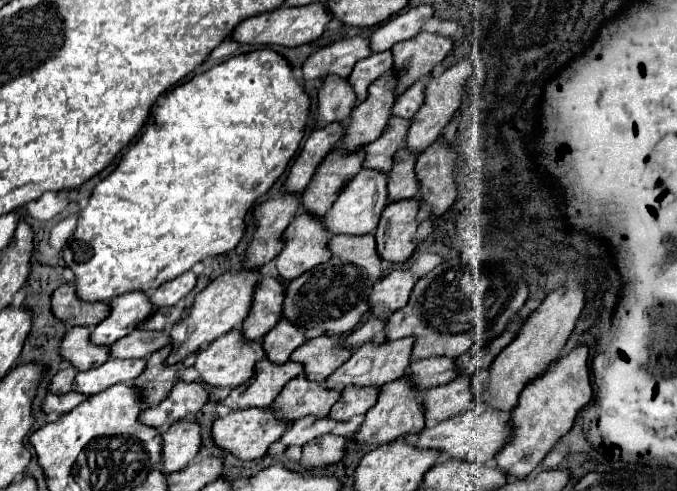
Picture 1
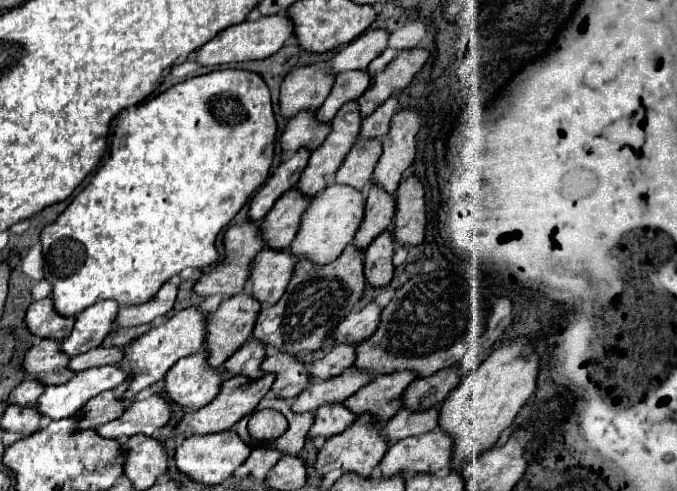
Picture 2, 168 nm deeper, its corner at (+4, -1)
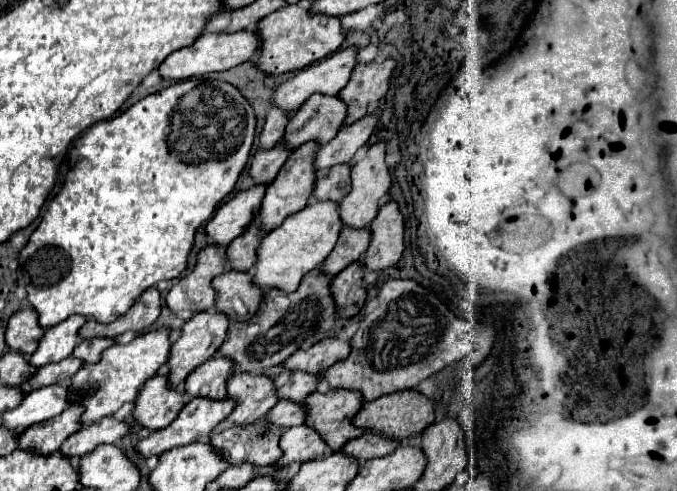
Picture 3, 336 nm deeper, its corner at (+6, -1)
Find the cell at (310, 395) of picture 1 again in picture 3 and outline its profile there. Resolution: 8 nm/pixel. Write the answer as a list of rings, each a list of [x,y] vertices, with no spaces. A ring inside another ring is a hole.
[[[261,418],[249,424],[249,429],[225,429],[225,433],[213,435],[209,439],[209,445],[215,453],[219,453],[231,465],[241,465],[241,463],[273,465],[281,457],[281,449],[279,449],[281,431],[283,431],[282,427],[265,426],[265,418]]]

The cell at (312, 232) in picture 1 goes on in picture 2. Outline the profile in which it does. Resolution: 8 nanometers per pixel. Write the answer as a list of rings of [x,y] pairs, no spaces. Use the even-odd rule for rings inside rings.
[[[263,247],[253,263],[251,271],[251,295],[255,295],[261,303],[273,305],[285,293],[291,275],[295,273],[297,257],[293,257],[287,249],[267,249]]]

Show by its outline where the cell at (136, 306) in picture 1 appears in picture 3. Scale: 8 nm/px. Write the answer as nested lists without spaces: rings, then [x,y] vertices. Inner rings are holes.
[[[69,317],[65,323],[59,323],[55,327],[49,327],[43,337],[39,339],[39,347],[35,353],[29,357],[29,365],[33,367],[43,367],[49,363],[63,361],[73,353],[73,347],[81,341],[77,337],[77,329],[85,323],[85,317]]]

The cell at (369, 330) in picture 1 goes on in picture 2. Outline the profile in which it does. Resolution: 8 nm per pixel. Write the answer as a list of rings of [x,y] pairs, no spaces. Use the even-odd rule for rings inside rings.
[[[339,343],[323,359],[313,361],[307,369],[313,379],[329,379],[351,367],[357,357],[357,343]]]

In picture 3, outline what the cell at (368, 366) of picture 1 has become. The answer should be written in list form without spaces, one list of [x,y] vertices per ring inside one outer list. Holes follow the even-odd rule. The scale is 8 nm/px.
[[[279,401],[269,413],[267,413],[267,421],[275,427],[295,427],[301,425],[301,403],[299,405],[291,405],[291,401]]]

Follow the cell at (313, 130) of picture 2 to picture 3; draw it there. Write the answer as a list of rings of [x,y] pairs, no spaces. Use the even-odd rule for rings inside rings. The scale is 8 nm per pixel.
[[[281,143],[269,151],[257,151],[247,163],[247,173],[253,179],[253,185],[269,185],[277,177],[281,165],[287,161],[291,151],[281,149]]]

